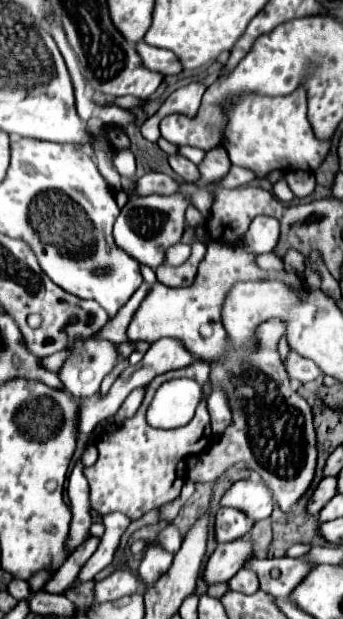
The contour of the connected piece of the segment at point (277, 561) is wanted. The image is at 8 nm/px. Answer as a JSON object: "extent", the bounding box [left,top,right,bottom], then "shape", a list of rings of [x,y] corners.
{"extent":[245,558,311,598],"shape":[[[251,558],[245,560],[245,568],[257,574],[259,590],[275,598],[289,598],[311,566],[301,558]]]}

